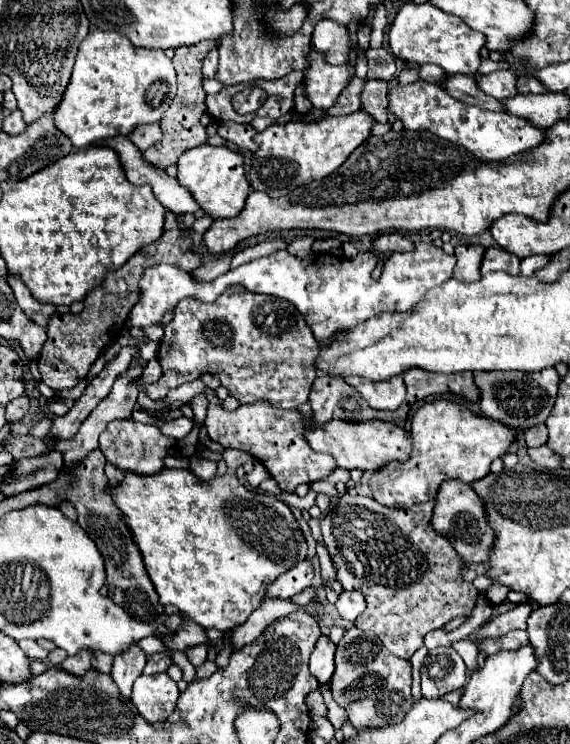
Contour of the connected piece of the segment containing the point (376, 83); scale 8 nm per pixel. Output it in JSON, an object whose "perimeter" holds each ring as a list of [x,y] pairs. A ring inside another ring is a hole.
{"perimeter":[[[366,80],[362,88],[362,108],[372,108],[374,120],[386,124],[388,122],[388,112],[386,112],[386,92],[388,92],[388,82],[384,80]]]}

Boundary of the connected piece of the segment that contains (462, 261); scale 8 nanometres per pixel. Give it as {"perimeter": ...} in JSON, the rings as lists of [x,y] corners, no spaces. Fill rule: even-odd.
{"perimeter":[[[456,246],[456,268],[452,278],[458,282],[476,282],[480,278],[482,246]]]}

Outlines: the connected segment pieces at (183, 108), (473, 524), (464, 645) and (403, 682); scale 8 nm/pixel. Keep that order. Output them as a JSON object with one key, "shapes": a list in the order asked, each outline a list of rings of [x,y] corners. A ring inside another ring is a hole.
{"shapes":[[[[204,40],[198,42],[194,46],[182,46],[176,50],[174,54],[174,68],[178,74],[178,92],[174,96],[174,100],[170,102],[168,112],[162,116],[160,126],[162,126],[162,140],[158,144],[154,144],[152,148],[148,148],[144,154],[144,160],[148,160],[150,164],[158,166],[158,168],[166,168],[170,164],[176,164],[178,156],[190,148],[196,148],[200,144],[206,144],[206,128],[200,124],[200,116],[206,112],[206,104],[204,104],[204,88],[202,88],[202,60],[208,54],[208,50],[214,48],[214,40]]],[[[444,480],[440,484],[440,490],[436,494],[436,506],[432,512],[432,528],[446,536],[452,544],[452,548],[460,554],[464,562],[486,562],[488,552],[494,544],[494,532],[486,524],[484,504],[476,496],[470,484],[462,484],[458,480]]],[[[458,640],[458,642],[452,642],[452,648],[462,656],[462,660],[466,662],[468,668],[476,668],[478,648],[476,648],[474,644],[470,644],[470,640]]],[[[348,628],[336,648],[336,670],[330,688],[356,728],[376,728],[400,722],[412,708],[410,662],[386,650],[374,632]]]]}

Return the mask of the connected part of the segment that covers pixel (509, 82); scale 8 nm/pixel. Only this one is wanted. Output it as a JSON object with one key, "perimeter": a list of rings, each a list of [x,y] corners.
{"perimeter":[[[496,70],[492,74],[480,76],[478,88],[482,92],[494,96],[496,100],[512,98],[512,96],[516,96],[516,74],[508,72],[508,70]]]}

